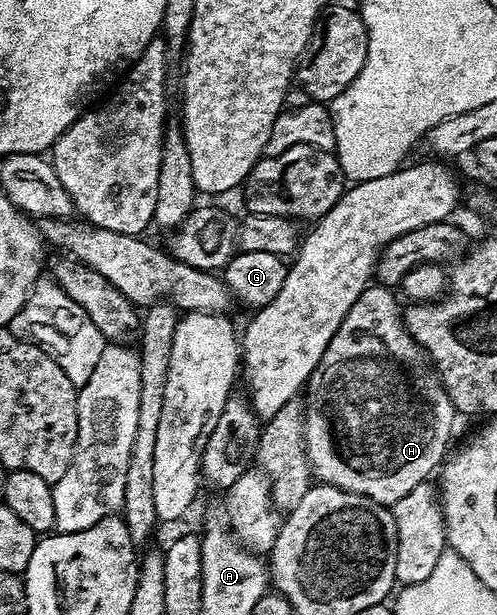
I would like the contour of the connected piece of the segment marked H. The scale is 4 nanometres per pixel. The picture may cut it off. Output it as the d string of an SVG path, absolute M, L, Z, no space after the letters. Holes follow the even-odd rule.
M380 283L370 284L368 289L355 299L355 307L347 311L339 331L327 343L327 351L323 351L323 359L315 367L315 371L309 376L307 388L303 393L303 404L305 406L305 455L309 459L309 468L312 476L322 485L334 485L343 491L351 491L355 495L363 495L375 499L375 503L392 507L396 501L403 499L407 491L415 491L419 483L429 481L438 472L439 466L444 462L450 452L449 440L453 437L453 417L455 410L447 391L441 385L441 378L436 369L433 368L426 352L405 329L403 316L403 305L397 302L398 294L392 288ZM325 409L333 409L333 421Z

